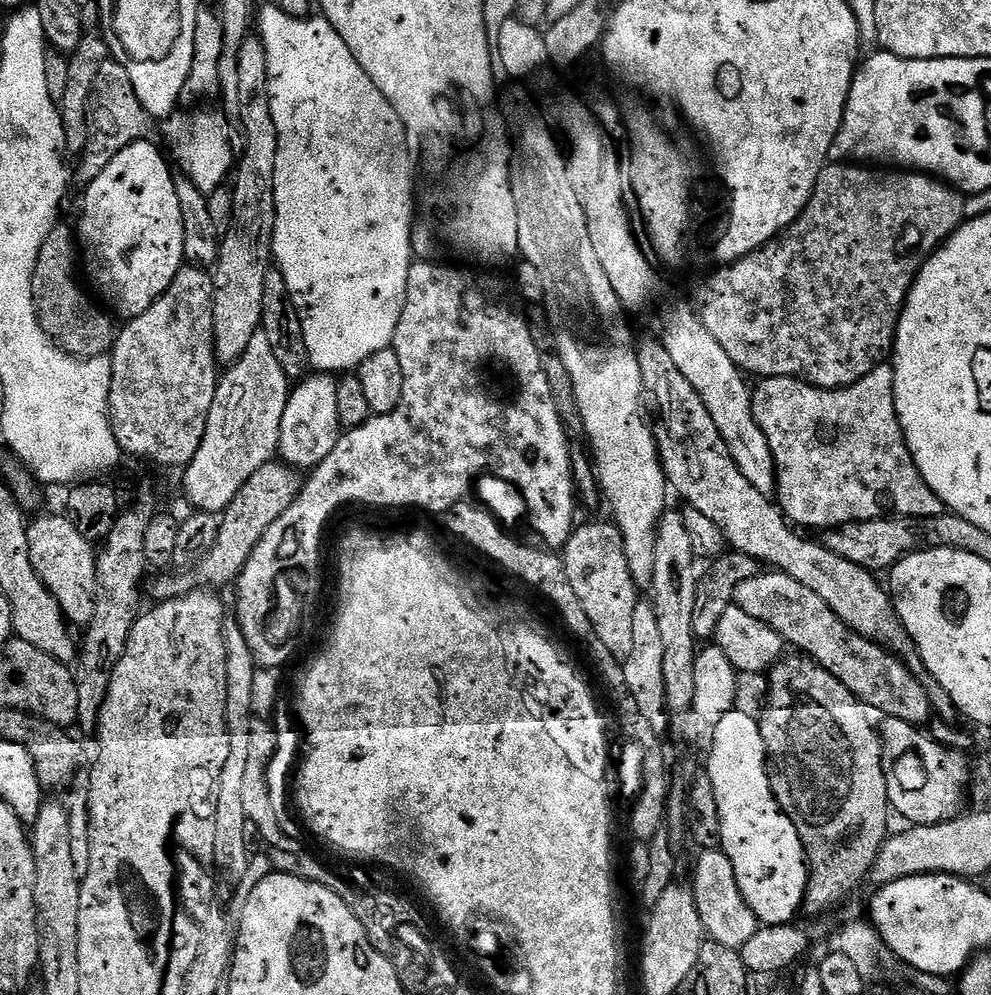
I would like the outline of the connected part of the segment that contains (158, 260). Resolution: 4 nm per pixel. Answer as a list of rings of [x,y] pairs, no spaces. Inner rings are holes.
[[[147,138],[135,140],[133,144],[127,144],[115,158],[106,166],[106,170],[102,170],[102,174],[98,174],[98,178],[94,178],[94,182],[90,182],[83,189],[84,192],[84,209],[80,212],[80,232],[78,228],[78,244],[88,257],[83,257],[82,264],[88,267],[88,276],[92,279],[92,284],[96,287],[96,292],[105,300],[103,303],[107,305],[113,313],[124,316],[123,318],[131,318],[142,314],[146,310],[150,310],[150,306],[154,306],[154,302],[165,290],[170,286],[170,282],[180,273],[182,265],[185,263],[184,258],[184,231],[182,230],[182,206],[178,206],[178,190],[176,189],[177,177],[172,176],[172,172],[168,169],[168,164],[164,161],[164,156],[151,144]]]

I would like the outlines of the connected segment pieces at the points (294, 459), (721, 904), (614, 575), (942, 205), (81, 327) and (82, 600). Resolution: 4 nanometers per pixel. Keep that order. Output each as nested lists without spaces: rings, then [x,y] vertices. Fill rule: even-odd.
[[[332,374],[312,375],[316,376],[309,375],[301,379],[289,391],[286,410],[280,422],[278,456],[285,465],[294,470],[317,468],[326,458],[326,454],[334,450],[342,435],[337,416],[337,377]]]
[[[709,848],[701,851],[699,855],[696,860],[696,873],[690,879],[694,902],[698,906],[698,918],[702,918],[708,940],[739,950],[758,929],[754,910],[746,906],[746,898],[742,898],[742,890],[738,890],[738,878],[734,878],[734,866],[726,853],[720,848]]]
[[[581,523],[564,545],[562,559],[566,578],[570,578],[570,586],[574,586],[574,594],[578,594],[578,602],[582,602],[582,610],[586,610],[586,618],[590,618],[597,638],[616,660],[623,662],[632,648],[638,589],[630,574],[620,531],[615,523],[607,523]]]
[[[829,162],[825,164],[822,174],[818,174],[818,182],[812,191],[812,197],[807,206],[802,210],[802,214],[794,223],[779,232],[769,244],[763,244],[756,252],[751,252],[749,256],[744,256],[740,260],[735,260],[732,264],[725,264],[717,267],[716,272],[712,272],[708,276],[705,284],[700,284],[696,288],[696,300],[694,299],[694,311],[699,316],[702,326],[706,326],[706,330],[710,330],[710,335],[722,345],[722,350],[726,350],[726,354],[730,354],[730,362],[734,362],[740,367],[741,372],[749,377],[763,378],[765,376],[793,376],[799,380],[805,380],[806,383],[812,384],[815,388],[845,388],[854,382],[858,382],[862,378],[866,378],[866,374],[870,374],[870,370],[874,370],[878,365],[885,363],[891,357],[893,347],[896,343],[896,327],[900,321],[900,311],[904,309],[904,301],[908,299],[908,291],[912,288],[912,281],[916,279],[916,275],[920,272],[920,267],[927,262],[928,257],[933,251],[940,247],[961,224],[964,223],[966,217],[964,215],[965,197],[961,195],[957,189],[949,186],[947,183],[941,182],[939,179],[933,178],[931,175],[915,170],[876,170],[880,172],[871,172],[871,167],[861,166],[856,162]]]
[[[57,226],[46,234],[32,274],[32,301],[36,307],[36,320],[56,347],[70,356],[87,358],[105,355],[114,343],[114,328],[108,321],[109,313],[103,307],[95,308],[76,281],[78,244],[74,232]],[[77,252],[77,260],[76,260]],[[108,315],[108,316],[107,316]]]
[[[67,515],[40,516],[28,524],[30,562],[46,590],[58,602],[69,625],[87,626],[94,614],[96,597],[96,552],[93,541],[82,538]]]

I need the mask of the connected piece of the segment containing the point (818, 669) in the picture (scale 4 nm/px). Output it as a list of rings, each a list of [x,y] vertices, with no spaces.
[[[788,654],[777,660],[767,673],[768,698],[765,700],[763,708],[760,709],[758,723],[766,753],[768,775],[773,778],[792,776],[792,784],[773,783],[772,793],[778,802],[778,806],[786,814],[786,818],[790,818],[790,822],[794,822],[794,830],[798,830],[798,838],[802,842],[804,854],[808,858],[808,885],[804,891],[803,911],[805,913],[808,911],[812,916],[820,916],[823,912],[838,907],[860,883],[865,883],[869,879],[869,872],[875,859],[878,858],[879,850],[890,835],[890,829],[888,829],[890,805],[888,791],[886,790],[886,774],[882,770],[882,758],[880,757],[880,738],[874,724],[871,724],[864,717],[865,709],[861,707],[852,692],[846,690],[846,686],[842,686],[842,682],[838,682],[838,678],[834,678],[834,674],[830,674],[823,666],[811,658],[805,658],[800,654],[792,655],[796,656]]]

